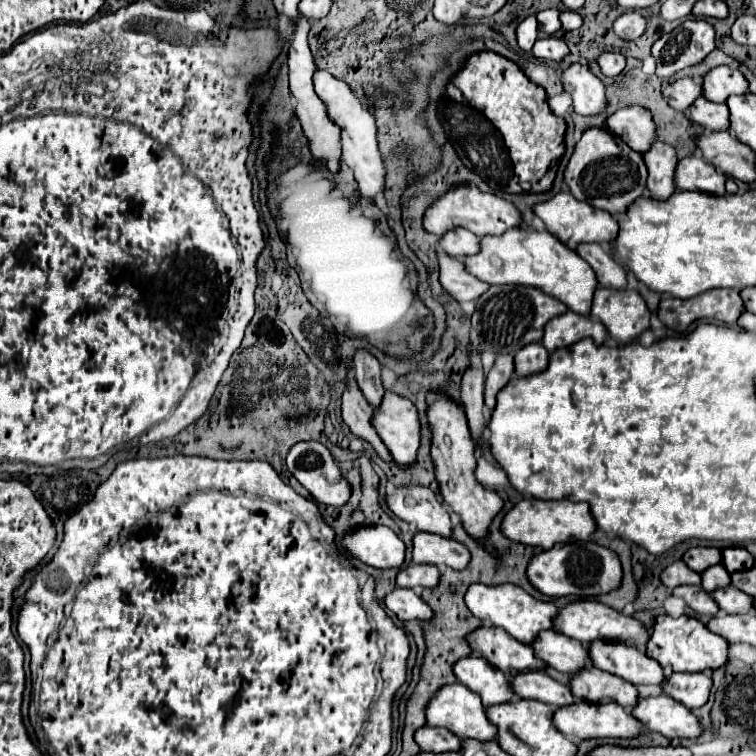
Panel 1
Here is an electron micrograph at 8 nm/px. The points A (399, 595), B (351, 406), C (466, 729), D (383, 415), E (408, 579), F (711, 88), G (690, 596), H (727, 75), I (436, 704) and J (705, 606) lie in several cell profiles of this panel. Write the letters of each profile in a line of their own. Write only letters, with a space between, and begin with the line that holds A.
A
B
C I
D
E
F H
G J

